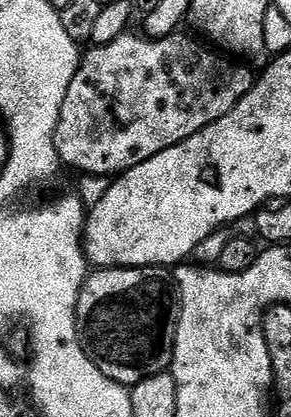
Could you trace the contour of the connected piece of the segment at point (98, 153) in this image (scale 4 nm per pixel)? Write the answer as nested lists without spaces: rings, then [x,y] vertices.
[[[128,33],[109,45],[92,46],[91,52],[80,58],[69,93],[65,93],[65,105],[61,105],[55,134],[59,161],[64,168],[72,167],[87,175],[118,177],[124,171],[141,165],[141,161],[157,157],[157,153],[193,137],[193,133],[225,117],[225,113],[239,104],[241,97],[251,92],[257,75],[251,72],[254,70],[246,62],[224,57],[210,46],[202,47],[198,38],[190,39],[183,34],[152,39]]]

